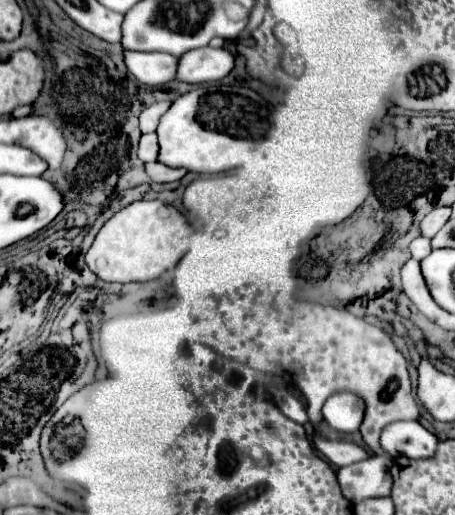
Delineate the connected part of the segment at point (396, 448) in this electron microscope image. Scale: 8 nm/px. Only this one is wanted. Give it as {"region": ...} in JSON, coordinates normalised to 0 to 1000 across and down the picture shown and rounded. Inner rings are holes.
{"region":[[[870,817],[840,837],[835,864],[857,887],[892,883],[901,891],[945,891],[958,883],[963,849],[919,817]]]}

